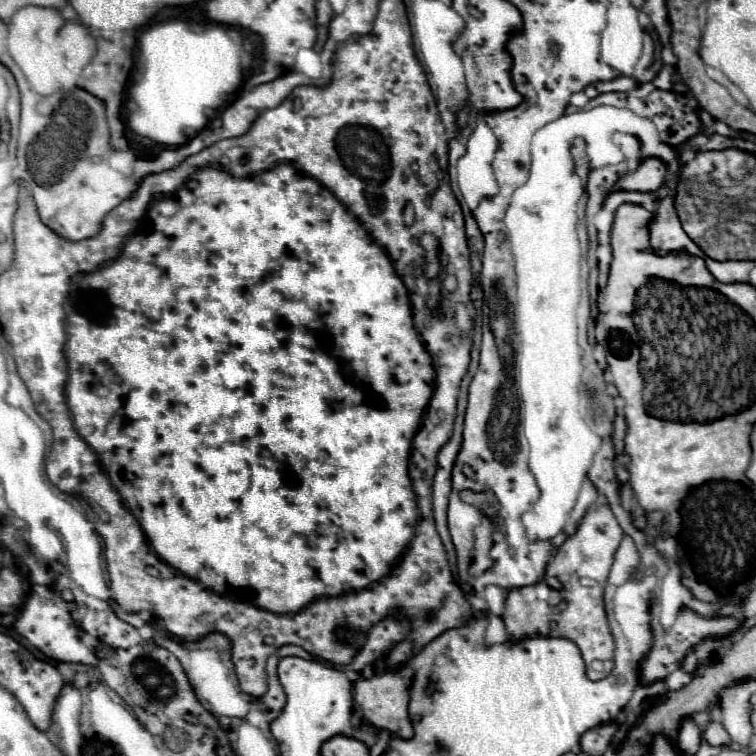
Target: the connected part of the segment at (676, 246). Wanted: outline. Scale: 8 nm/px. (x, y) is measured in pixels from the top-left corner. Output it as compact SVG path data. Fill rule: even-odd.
M671 192L669 196L661 198L661 206L655 212L657 212L657 216L655 216L653 224L649 226L653 250L657 254L681 250L681 232L683 230L681 230L679 216L675 210L675 194Z

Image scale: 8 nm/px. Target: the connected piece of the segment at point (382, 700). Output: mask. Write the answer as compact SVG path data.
M385 672L377 678L361 678L355 684L355 702L363 712L363 718L371 724L371 726L383 726L385 730L395 730L395 736L407 740L413 738L413 726L409 722L407 716L407 704L409 704L409 694L407 694L407 684L405 680L401 680L401 676L397 672Z

